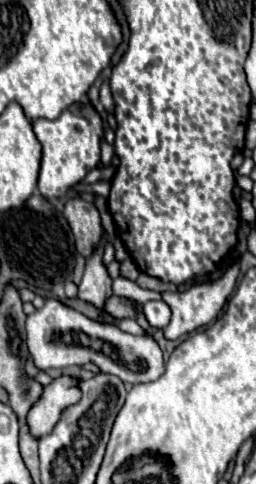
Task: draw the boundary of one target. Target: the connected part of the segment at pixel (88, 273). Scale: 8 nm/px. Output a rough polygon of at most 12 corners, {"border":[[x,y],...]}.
{"border":[[102,246],[86,262],[78,298],[106,314],[112,280],[102,264]]}

